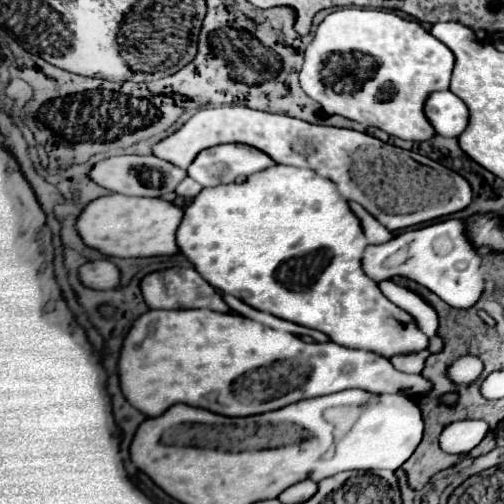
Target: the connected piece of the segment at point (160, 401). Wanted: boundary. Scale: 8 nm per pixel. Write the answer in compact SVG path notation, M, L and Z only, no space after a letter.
M151 309L135 319L129 333L123 339L123 347L117 363L119 387L129 401L145 417L157 417L175 403L187 403L191 407L207 407L207 411L219 411L227 417L251 417L267 411L283 409L303 399L313 399L343 389L363 389L371 393L421 393L429 389L429 383L419 375L407 375L397 371L391 361L371 351L359 351L341 347L333 341L305 343L299 337L269 329L257 321L241 315L223 315L209 309Z

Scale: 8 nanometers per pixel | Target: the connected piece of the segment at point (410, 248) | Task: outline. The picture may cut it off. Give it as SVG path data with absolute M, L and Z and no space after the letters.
M445 219L421 229L393 237L383 245L369 245L363 255L363 271L375 283L405 277L435 293L453 309L471 309L485 291L485 269L481 251L471 243L463 219Z

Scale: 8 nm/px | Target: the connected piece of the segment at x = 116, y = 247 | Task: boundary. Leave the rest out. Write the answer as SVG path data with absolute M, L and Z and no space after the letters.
M107 195L87 203L75 223L83 243L109 257L153 257L177 253L175 229L183 217L183 209L161 199Z

